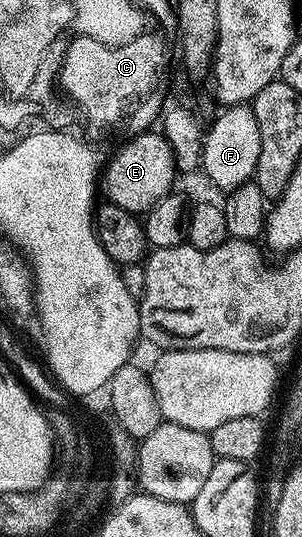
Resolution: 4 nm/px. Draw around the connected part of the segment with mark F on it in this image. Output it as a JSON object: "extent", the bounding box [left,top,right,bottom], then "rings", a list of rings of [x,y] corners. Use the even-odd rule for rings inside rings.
{"extent":[201,103,261,193],"rings":[[[233,103],[222,110],[211,127],[209,123],[203,136],[201,170],[208,175],[215,189],[226,193],[254,180],[257,161],[261,157],[261,129],[257,129],[254,106]]]}

